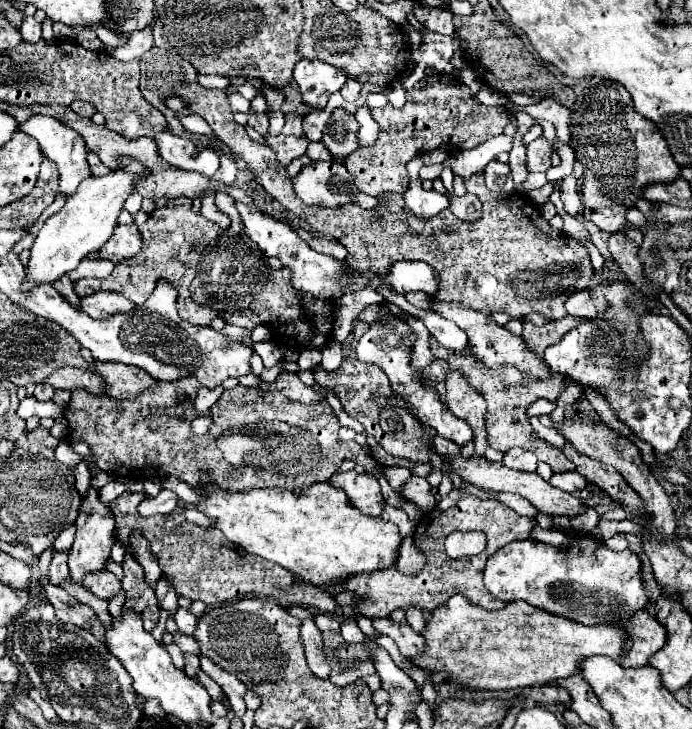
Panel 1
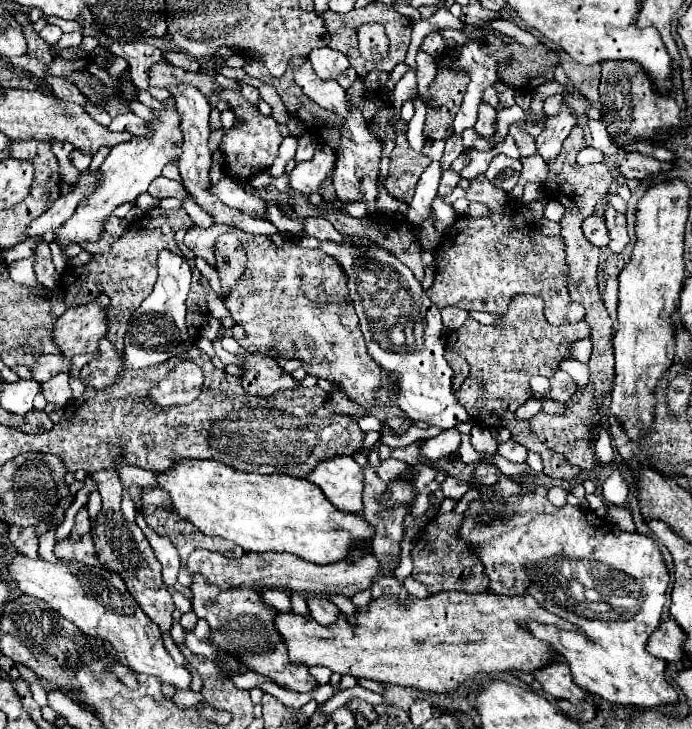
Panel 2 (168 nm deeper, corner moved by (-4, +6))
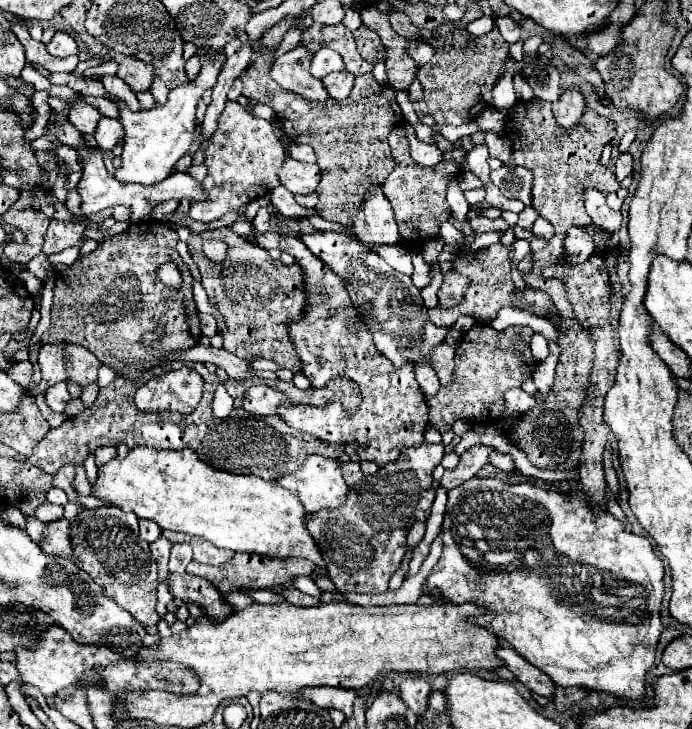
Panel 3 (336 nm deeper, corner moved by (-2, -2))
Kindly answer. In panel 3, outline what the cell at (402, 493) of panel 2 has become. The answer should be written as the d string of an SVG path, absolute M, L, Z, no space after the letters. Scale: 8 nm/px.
M421 444L417 448L405 448L395 462L385 464L383 468L377 470L377 474L363 478L359 484L349 486L345 504L341 504L339 508L323 508L321 512L307 514L307 532L319 546L323 560L327 564L329 580L337 586L337 590L359 592L359 594L387 592L389 578L395 574L405 556L405 536L409 528L431 514L431 504L435 500L435 488L431 488L433 486L431 474L435 466L441 464L443 454L445 454L443 444Z

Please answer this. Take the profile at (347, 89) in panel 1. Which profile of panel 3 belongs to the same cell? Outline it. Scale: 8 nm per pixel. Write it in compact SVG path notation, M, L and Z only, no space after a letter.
M343 70L343 72L331 72L331 74L327 74L325 80L321 80L321 82L325 84L325 88L327 88L331 98L343 100L345 96L349 96L349 92L353 88L353 80L355 80L355 76L349 74L347 70Z

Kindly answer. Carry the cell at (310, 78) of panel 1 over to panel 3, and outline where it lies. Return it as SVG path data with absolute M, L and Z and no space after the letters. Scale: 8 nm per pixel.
M321 48L313 58L311 58L311 74L315 78L323 78L329 72L339 72L345 70L345 64L341 56L329 48Z

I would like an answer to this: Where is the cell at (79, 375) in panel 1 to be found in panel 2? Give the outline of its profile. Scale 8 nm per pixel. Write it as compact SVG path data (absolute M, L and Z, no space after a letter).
M41 356L41 360L35 364L35 368L31 368L33 372L33 378L37 382L45 382L49 378L53 378L55 374L71 374L71 358L65 358L65 356Z

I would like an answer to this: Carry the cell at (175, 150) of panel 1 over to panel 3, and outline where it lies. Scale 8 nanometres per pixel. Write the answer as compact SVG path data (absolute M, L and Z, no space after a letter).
M101 118L95 130L95 138L99 142L99 146L103 150L111 150L115 144L119 144L123 140L123 128L121 128L121 120L115 118Z

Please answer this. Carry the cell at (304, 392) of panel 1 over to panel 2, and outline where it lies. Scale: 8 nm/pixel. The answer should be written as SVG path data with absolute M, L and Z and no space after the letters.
M249 354L243 366L245 374L241 376L243 388L253 396L271 396L277 390L299 388L301 384L285 372L273 358L261 358L257 354Z

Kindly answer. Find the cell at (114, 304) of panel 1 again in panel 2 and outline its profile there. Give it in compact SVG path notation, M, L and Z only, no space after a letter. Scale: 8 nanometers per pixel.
M105 294L89 304L69 308L55 322L55 342L63 348L67 358L83 352L95 352L101 338L107 338L107 304Z

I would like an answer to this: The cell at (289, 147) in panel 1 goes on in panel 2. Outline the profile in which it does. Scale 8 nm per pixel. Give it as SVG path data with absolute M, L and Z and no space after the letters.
M221 90L219 98L225 100L233 108L235 116L241 116L245 120L245 124L241 128L229 130L221 140L221 152L225 154L225 168L223 170L229 172L231 176L247 178L247 176L253 176L255 172L261 172L261 170L269 168L273 164L273 160L277 158L279 144L284 139L279 132L279 128L277 128L277 124L275 124L275 120L267 118L259 110L255 110L247 100L243 100L243 96L239 92Z

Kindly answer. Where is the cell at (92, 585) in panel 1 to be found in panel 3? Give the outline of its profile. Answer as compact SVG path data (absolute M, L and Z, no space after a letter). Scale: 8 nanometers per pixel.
M59 518L55 522L49 522L43 530L43 536L39 538L39 546L47 554L71 558L73 546L69 544L69 520Z

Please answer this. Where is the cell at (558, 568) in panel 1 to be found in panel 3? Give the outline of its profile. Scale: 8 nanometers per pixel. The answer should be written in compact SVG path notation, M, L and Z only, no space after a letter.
M473 476L461 486L449 490L447 510L443 516L441 532L443 532L443 552L439 562L433 566L431 574L423 582L425 594L433 594L433 590L439 592L439 596L445 602L451 604L477 604L487 610L483 616L471 618L471 622L481 624L483 628L489 628L495 636L503 638L513 650L517 650L525 660L529 660L533 666L543 670L555 684L561 686L583 686L587 690L601 690L613 696L625 696L633 700L641 700L645 694L643 682L647 670L655 662L655 650L661 634L661 618L659 608L663 600L663 562L655 556L653 546L647 538L635 536L633 532L627 532L625 524L619 522L609 512L603 512L607 516L595 516L587 504L587 500L579 494L561 494L553 490L543 490L533 484L507 484L497 478L479 478Z

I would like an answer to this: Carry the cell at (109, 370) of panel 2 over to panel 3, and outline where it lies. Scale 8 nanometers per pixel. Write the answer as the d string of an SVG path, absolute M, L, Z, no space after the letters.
M63 344L63 356L67 364L67 380L87 386L97 380L97 370L101 362L87 350L77 344Z

